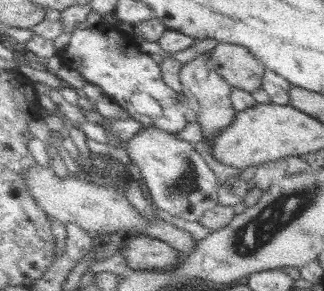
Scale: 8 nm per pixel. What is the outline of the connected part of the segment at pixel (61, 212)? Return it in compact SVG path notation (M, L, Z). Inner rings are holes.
M35 165L27 174L28 187L32 190L32 195L37 199L39 206L49 212L49 217L55 221L61 221L67 226L69 223L75 223L87 230L93 238L103 238L103 242L113 232L127 232L130 236L133 234L143 234L171 244L185 255L193 254L197 246L201 246L203 240L198 241L193 238L189 232L181 230L175 224L169 224L158 217L148 220L139 214L139 210L131 204L129 198L117 187L105 187L68 176L61 178L57 176L55 170L45 165Z

